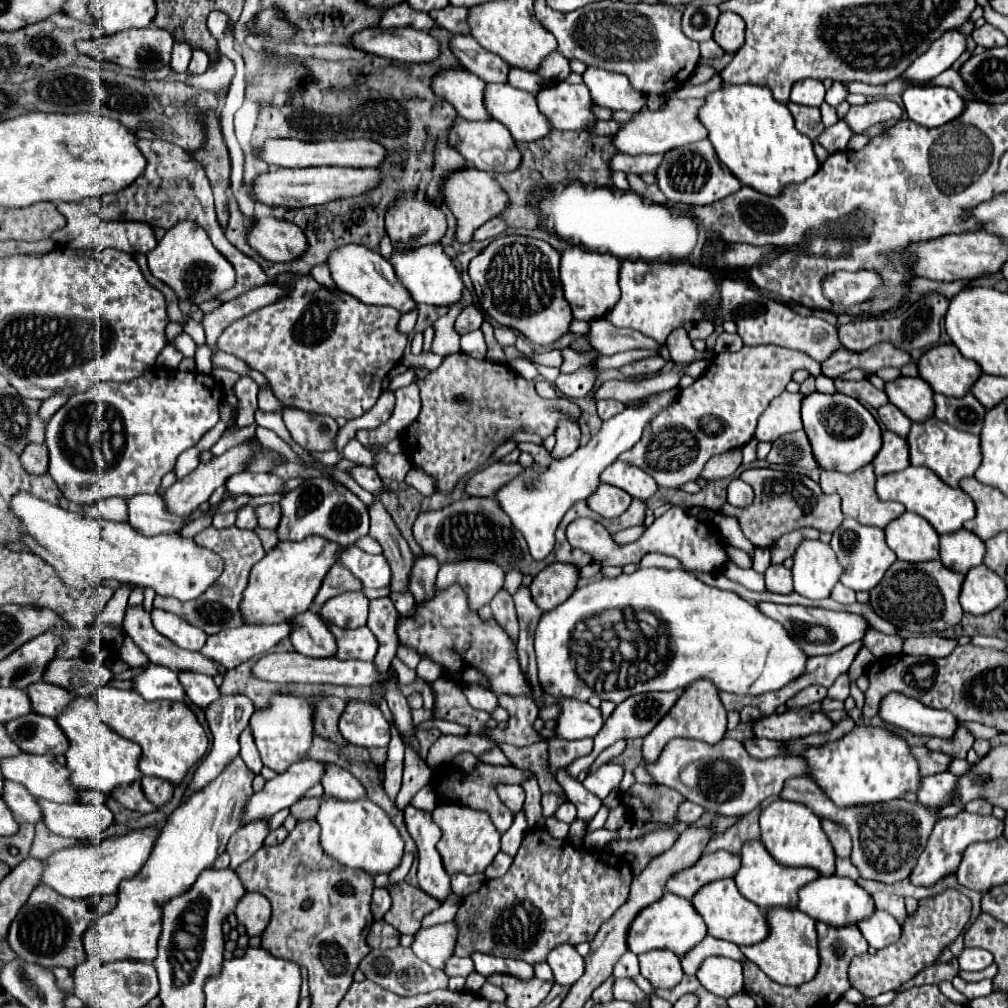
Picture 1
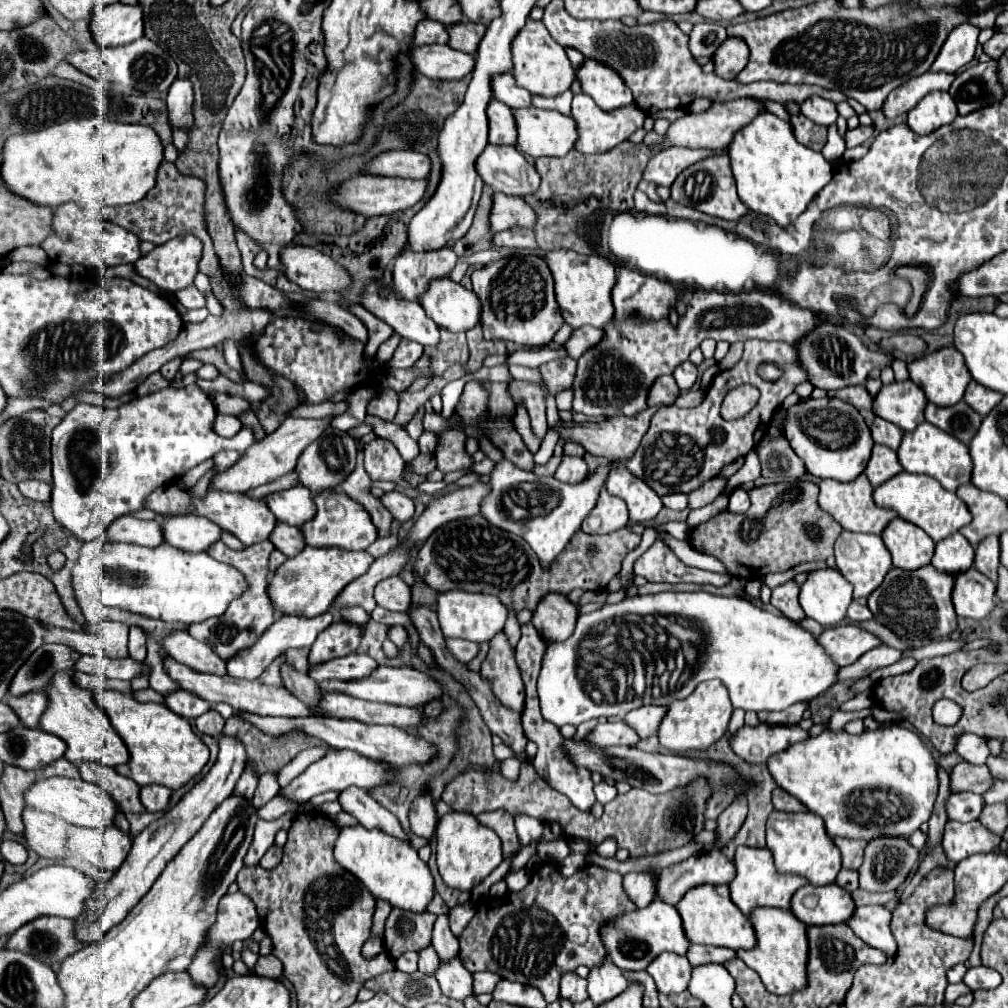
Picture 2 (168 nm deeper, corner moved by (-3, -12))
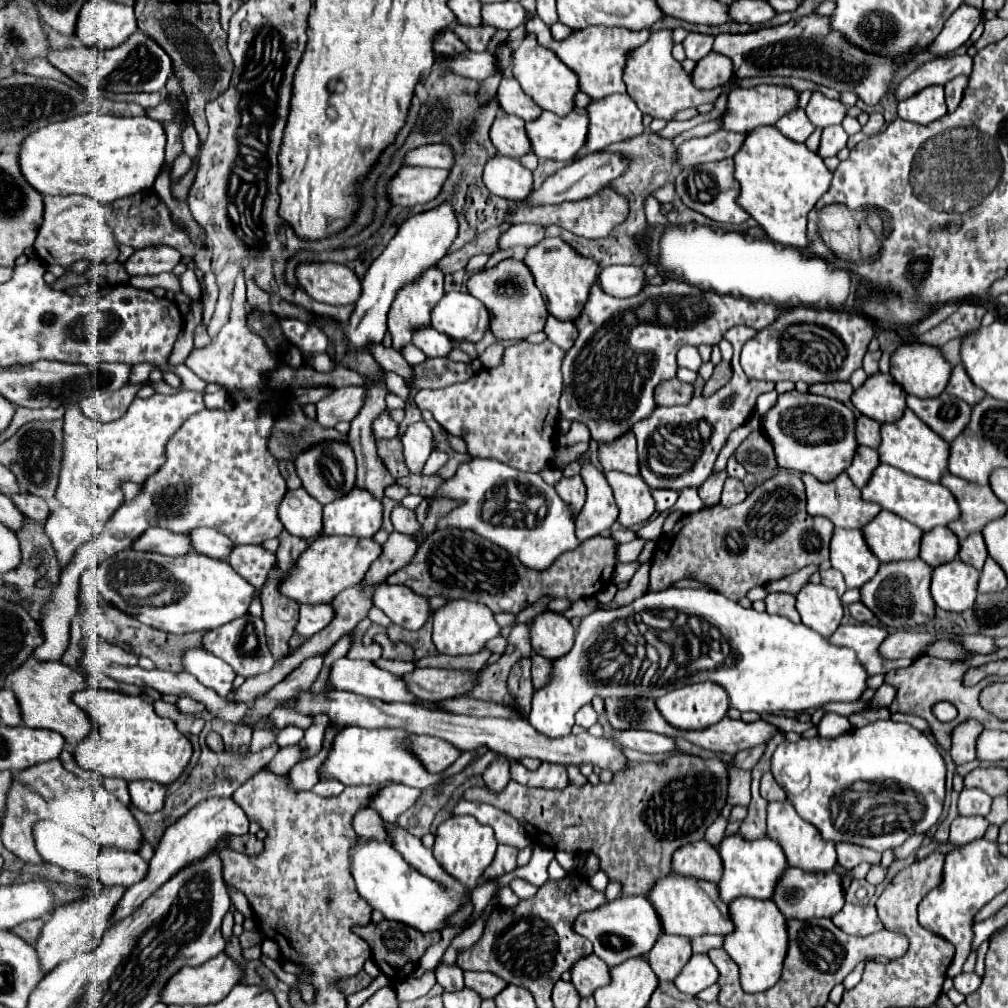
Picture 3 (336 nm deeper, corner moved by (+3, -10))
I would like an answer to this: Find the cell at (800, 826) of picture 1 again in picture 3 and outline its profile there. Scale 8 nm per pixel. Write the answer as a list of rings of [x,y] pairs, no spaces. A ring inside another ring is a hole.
[[[790,800],[770,802],[770,806],[768,806],[768,836],[772,840],[780,842],[790,866],[796,866],[796,868],[802,868],[802,870],[822,870],[822,872],[826,872],[826,870],[832,870],[834,864],[836,864],[834,844],[824,840],[812,824],[802,820],[798,816],[798,812],[794,810]]]

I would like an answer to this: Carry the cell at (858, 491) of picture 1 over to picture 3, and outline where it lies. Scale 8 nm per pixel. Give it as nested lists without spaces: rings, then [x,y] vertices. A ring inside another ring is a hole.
[[[846,472],[836,476],[832,482],[820,482],[812,474],[802,474],[802,482],[806,486],[806,500],[808,500],[808,514],[810,516],[826,516],[838,528],[864,528],[882,508],[872,502],[864,502],[860,498],[860,490],[852,484]]]

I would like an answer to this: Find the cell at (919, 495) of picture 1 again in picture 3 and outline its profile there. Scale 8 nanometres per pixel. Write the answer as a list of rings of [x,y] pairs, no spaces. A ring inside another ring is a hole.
[[[880,464],[880,468],[876,468],[872,472],[868,484],[862,488],[862,500],[880,504],[884,510],[890,510],[890,512],[902,516],[904,520],[916,524],[922,532],[928,532],[934,526],[946,526],[948,522],[960,518],[960,508],[958,508],[952,492],[948,492],[948,488],[944,488],[938,482],[914,478],[888,464]]]

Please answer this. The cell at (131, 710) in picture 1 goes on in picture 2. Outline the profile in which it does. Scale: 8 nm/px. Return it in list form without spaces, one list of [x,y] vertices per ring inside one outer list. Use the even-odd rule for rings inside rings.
[[[116,690],[96,692],[96,704],[108,714],[112,728],[124,740],[130,752],[130,760],[124,766],[118,766],[116,772],[130,776],[138,786],[162,784],[170,790],[178,790],[188,784],[194,776],[202,772],[208,762],[208,746],[194,734],[190,722],[164,704],[142,704],[136,702],[130,694]]]

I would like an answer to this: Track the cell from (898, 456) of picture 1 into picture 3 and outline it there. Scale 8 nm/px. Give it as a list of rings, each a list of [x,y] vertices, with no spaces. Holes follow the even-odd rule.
[[[858,446],[856,454],[852,458],[852,464],[846,468],[846,474],[850,476],[850,480],[854,482],[856,488],[862,488],[870,480],[872,472],[878,464],[880,464],[880,460],[878,460],[876,450],[872,450],[868,446]]]

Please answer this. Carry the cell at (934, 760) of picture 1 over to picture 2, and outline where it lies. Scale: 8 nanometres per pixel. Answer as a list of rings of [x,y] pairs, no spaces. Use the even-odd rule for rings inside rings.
[[[960,762],[950,772],[950,790],[952,792],[976,792],[982,794],[990,788],[992,774],[988,766],[972,766],[968,762]]]

